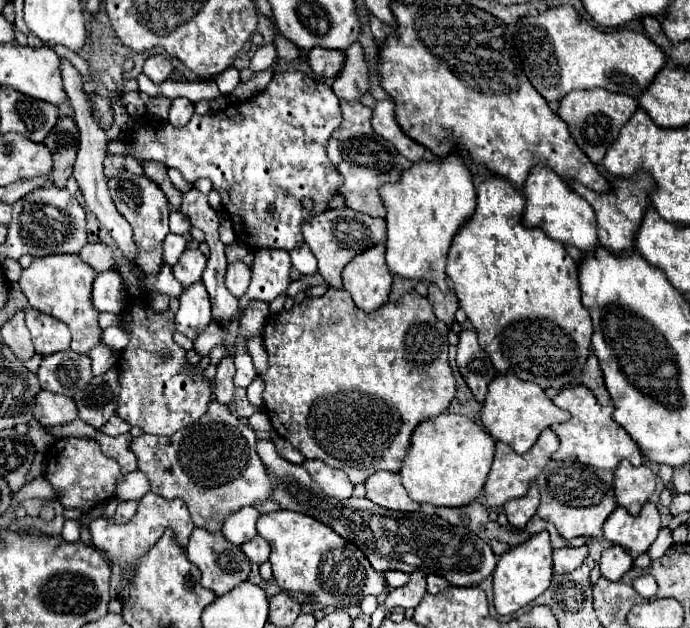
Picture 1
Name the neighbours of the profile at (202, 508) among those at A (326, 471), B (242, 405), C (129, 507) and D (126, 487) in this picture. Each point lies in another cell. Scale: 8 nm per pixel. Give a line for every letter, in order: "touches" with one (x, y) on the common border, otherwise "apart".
A: apart
B: touches (237, 415)
C: apart
D: touches (146, 477)

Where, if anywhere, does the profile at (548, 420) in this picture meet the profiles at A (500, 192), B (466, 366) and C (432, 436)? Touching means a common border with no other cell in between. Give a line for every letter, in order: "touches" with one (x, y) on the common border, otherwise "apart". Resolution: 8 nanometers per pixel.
A: touches (522, 379)
B: touches (487, 388)
C: touches (488, 432)

